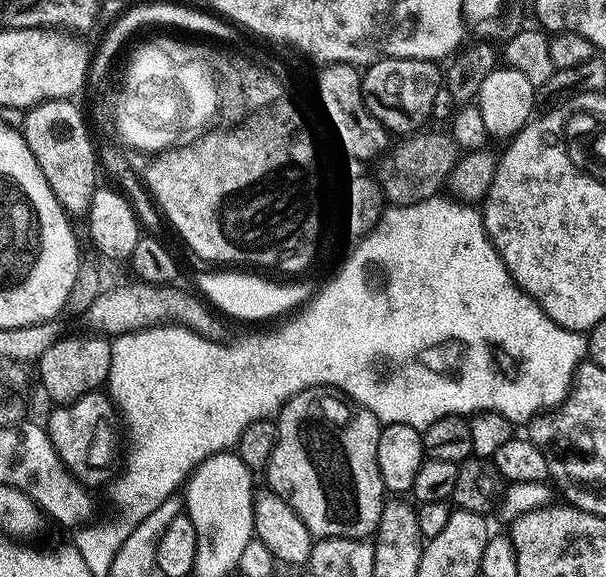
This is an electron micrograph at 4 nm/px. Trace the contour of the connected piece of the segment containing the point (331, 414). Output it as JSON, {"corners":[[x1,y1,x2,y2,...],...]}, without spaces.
{"corners":[[318,385,286,401,277,414,277,428,277,443,265,470,268,486,297,511,312,538,374,534,385,490,377,467,381,423,373,411,330,385]]}

